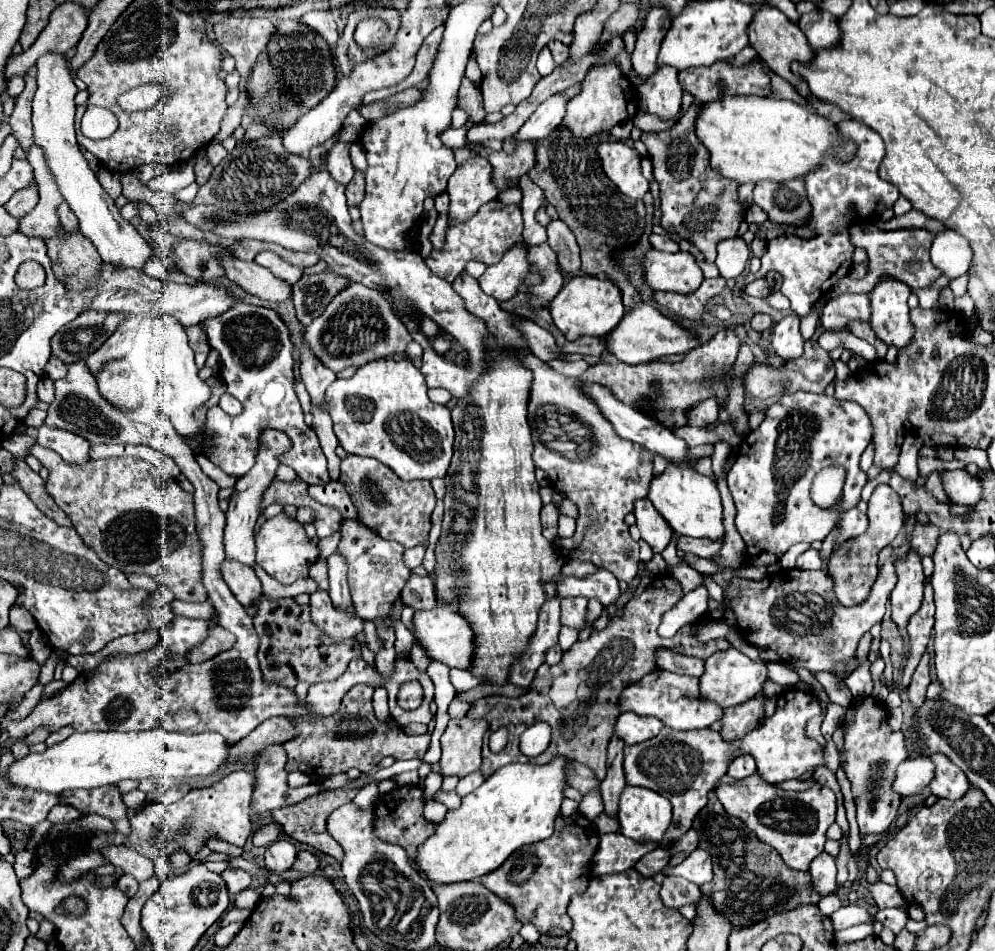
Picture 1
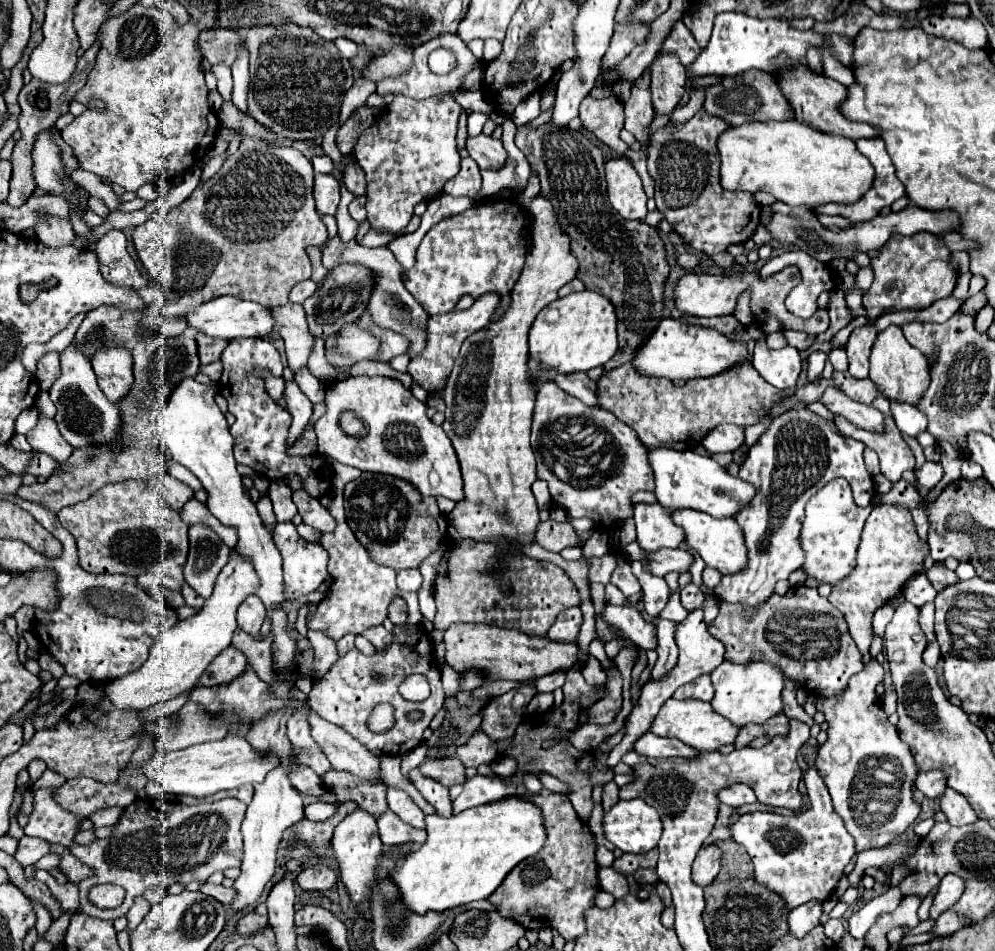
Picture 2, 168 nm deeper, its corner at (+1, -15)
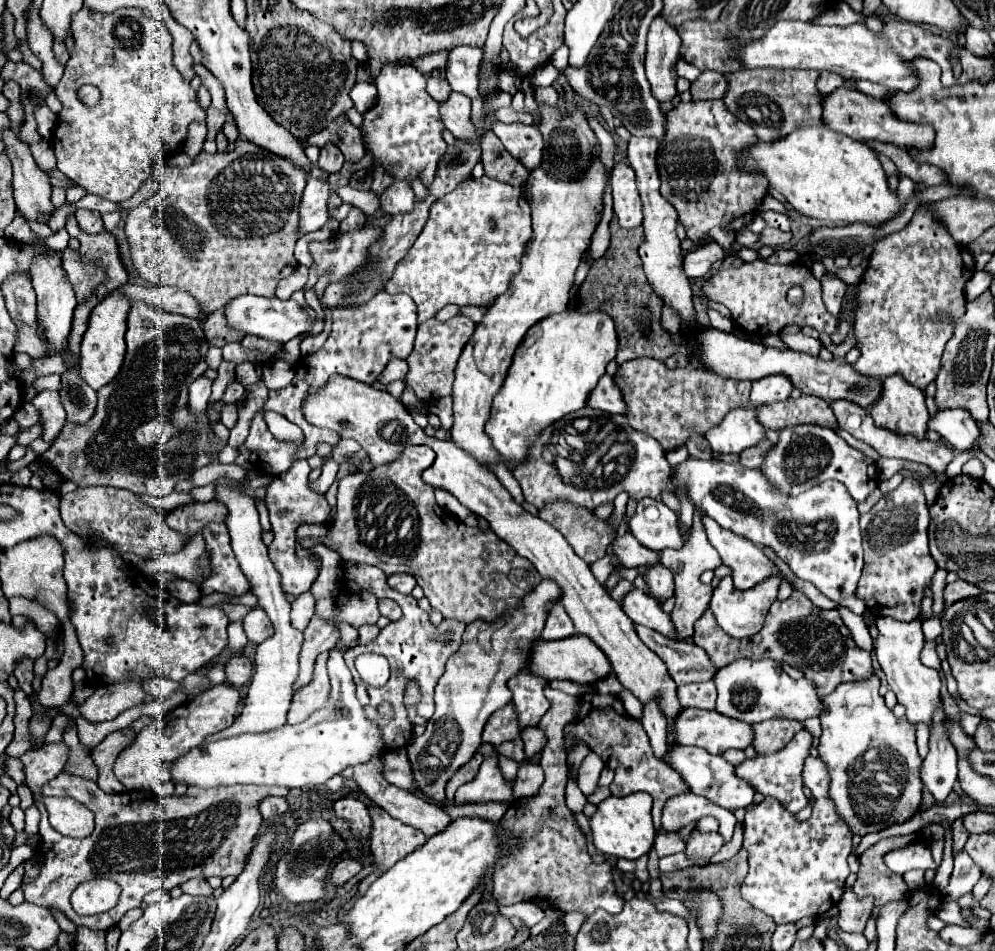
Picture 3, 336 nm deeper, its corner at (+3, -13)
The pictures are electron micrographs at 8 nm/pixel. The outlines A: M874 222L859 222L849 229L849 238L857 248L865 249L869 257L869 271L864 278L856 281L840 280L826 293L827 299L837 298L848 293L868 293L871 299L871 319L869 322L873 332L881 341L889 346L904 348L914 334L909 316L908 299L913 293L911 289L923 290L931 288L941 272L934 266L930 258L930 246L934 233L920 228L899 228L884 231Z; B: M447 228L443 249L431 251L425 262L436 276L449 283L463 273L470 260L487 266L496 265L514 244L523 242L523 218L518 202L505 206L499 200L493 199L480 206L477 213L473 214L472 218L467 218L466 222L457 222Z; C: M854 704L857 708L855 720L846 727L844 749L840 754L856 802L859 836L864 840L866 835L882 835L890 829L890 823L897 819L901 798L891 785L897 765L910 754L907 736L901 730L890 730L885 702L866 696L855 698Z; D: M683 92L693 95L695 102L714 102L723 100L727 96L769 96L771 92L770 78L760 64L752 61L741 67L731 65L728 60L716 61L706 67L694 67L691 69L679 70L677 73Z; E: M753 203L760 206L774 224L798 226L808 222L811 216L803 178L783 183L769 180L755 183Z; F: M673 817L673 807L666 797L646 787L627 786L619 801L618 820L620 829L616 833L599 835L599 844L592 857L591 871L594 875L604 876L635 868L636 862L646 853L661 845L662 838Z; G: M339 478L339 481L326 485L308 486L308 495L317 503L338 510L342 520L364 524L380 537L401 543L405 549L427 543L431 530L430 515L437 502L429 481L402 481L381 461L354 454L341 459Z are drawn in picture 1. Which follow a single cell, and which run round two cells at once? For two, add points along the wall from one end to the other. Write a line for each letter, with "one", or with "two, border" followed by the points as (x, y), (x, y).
A: two, border (911, 288), (901, 280), (885, 275), (874, 285), (870, 294)
B: one
C: one
D: one
E: one
F: two, border (618, 832), (640, 842), (655, 841), (659, 845)
G: two, border (339, 480), (355, 506), (360, 522)

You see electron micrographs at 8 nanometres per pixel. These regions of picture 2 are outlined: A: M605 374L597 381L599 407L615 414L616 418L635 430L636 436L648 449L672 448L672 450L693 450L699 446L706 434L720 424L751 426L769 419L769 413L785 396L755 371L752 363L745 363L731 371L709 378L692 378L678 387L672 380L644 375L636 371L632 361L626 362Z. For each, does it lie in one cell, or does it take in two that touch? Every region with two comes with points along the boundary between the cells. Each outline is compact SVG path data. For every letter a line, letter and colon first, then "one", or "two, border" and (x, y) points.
A: one

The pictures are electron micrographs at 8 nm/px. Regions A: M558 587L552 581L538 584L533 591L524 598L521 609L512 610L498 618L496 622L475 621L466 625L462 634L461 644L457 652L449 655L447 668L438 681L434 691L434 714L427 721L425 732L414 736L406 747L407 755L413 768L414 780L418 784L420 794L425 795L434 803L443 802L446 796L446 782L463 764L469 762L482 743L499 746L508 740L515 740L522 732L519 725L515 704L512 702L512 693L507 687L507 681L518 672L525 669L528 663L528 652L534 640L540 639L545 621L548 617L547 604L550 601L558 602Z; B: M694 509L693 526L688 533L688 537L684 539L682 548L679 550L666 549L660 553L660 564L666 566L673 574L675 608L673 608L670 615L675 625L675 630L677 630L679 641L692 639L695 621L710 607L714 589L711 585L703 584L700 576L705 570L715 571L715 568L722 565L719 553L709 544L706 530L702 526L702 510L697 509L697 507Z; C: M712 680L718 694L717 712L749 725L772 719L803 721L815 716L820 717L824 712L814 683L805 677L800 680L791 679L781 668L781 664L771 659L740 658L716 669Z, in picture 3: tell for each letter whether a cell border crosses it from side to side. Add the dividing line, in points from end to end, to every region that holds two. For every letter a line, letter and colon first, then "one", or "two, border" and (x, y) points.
A: two, border (511, 701), (509, 700), (497, 709), (486, 720), (481, 733), (482, 742)
B: one
C: one

